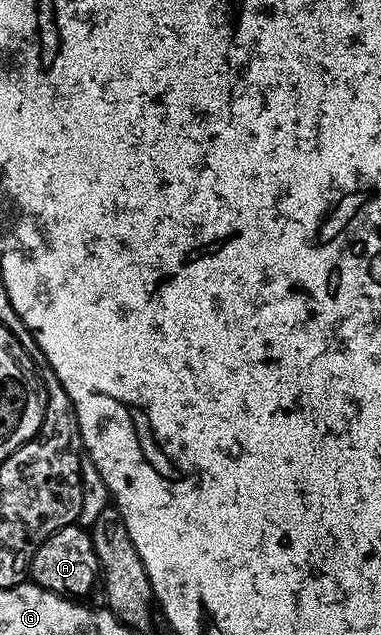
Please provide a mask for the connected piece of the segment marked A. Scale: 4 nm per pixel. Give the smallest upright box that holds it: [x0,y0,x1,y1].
[28,524,103,604]

